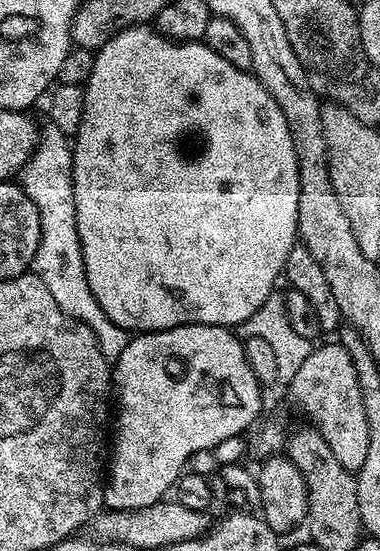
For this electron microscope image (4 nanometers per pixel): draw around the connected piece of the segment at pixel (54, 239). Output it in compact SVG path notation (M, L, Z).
M48 126L39 133L36 146L28 161L20 167L18 180L21 185L56 184L45 192L31 193L34 206L38 206L42 234L38 242L38 254L34 261L34 275L46 282L46 290L58 302L59 308L70 318L90 326L102 354L110 362L115 362L126 350L130 333L128 329L110 322L106 310L98 306L98 298L90 291L90 282L86 282L86 266L82 262L82 246L76 229L76 211L72 197L72 144L62 130Z

